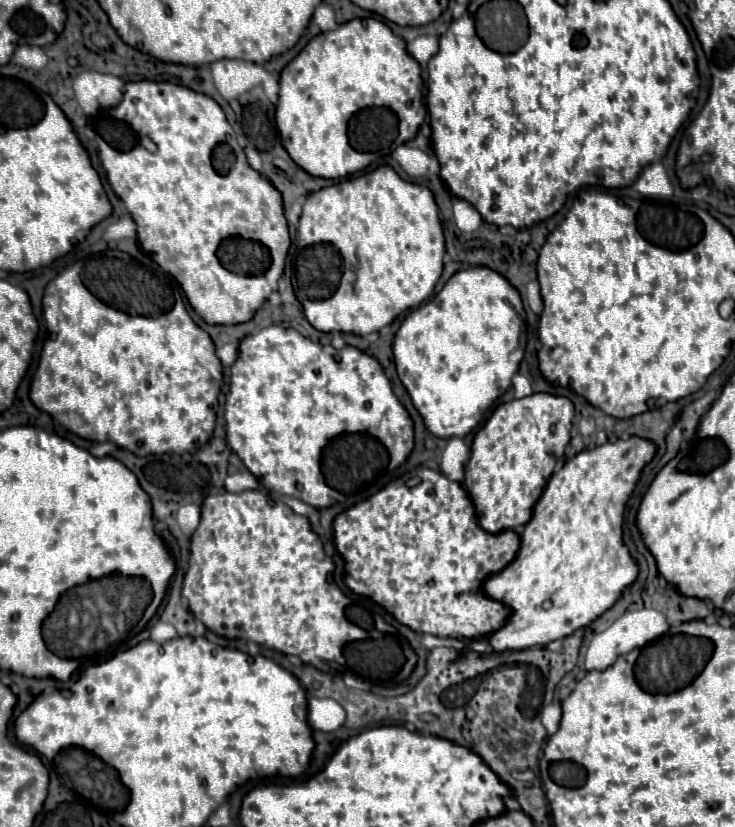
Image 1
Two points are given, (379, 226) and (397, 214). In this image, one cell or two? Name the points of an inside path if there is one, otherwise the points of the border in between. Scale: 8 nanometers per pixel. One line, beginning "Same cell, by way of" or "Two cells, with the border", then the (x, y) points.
Same cell, by way of (388, 226)

